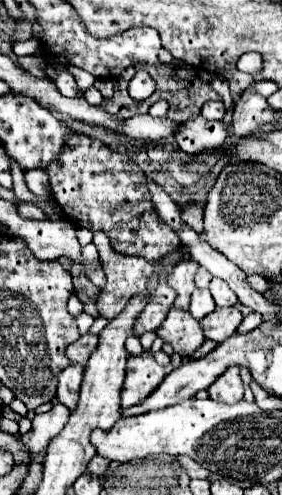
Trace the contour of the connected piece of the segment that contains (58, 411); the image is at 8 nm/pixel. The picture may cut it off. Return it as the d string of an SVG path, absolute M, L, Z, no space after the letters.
M56 401L48 413L36 415L32 419L32 429L26 435L22 435L24 443L30 447L30 463L34 461L34 457L44 459L50 439L62 431L68 415L70 415L70 409Z

